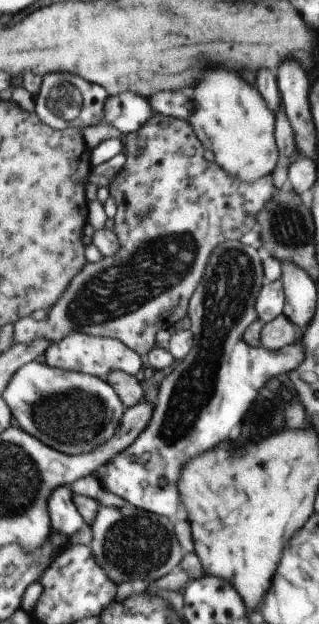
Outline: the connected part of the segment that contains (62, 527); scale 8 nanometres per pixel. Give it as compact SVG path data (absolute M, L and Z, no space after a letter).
M58 487L49 501L49 511L53 530L70 538L82 529L86 519L74 504L74 494L70 487Z

